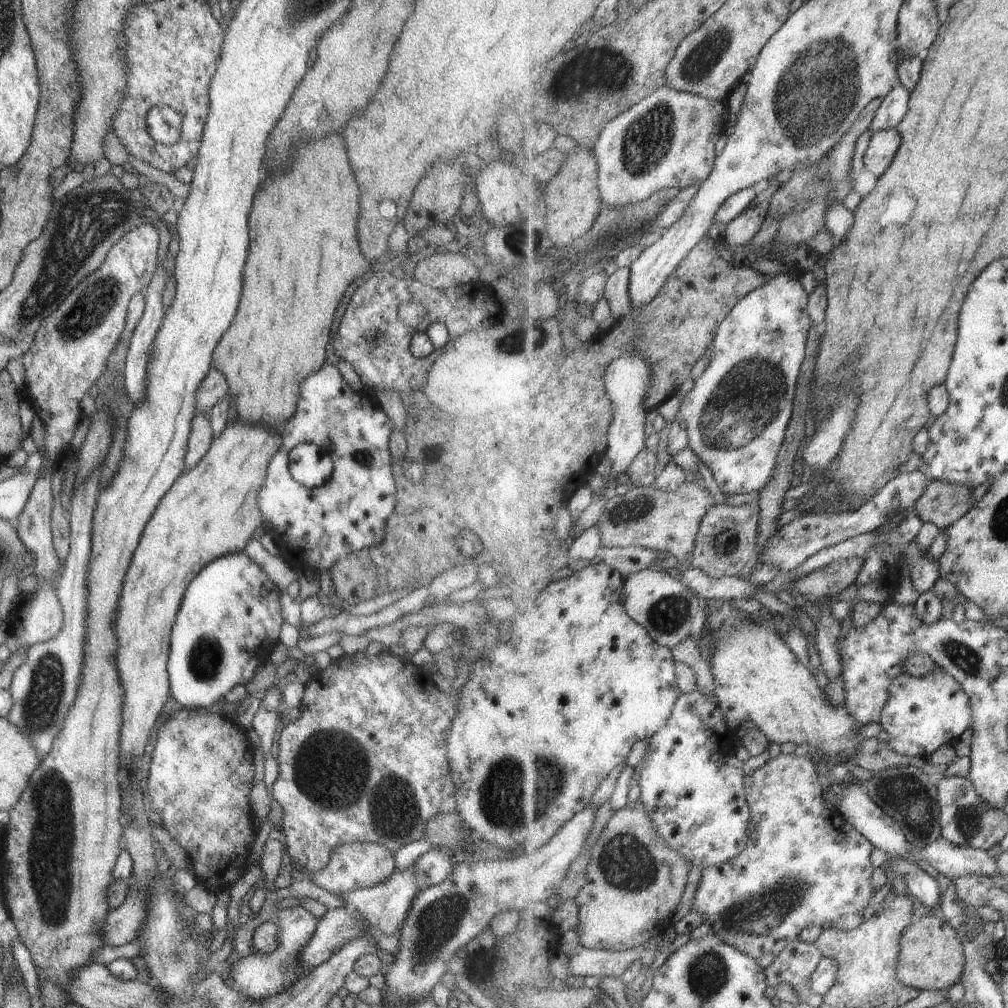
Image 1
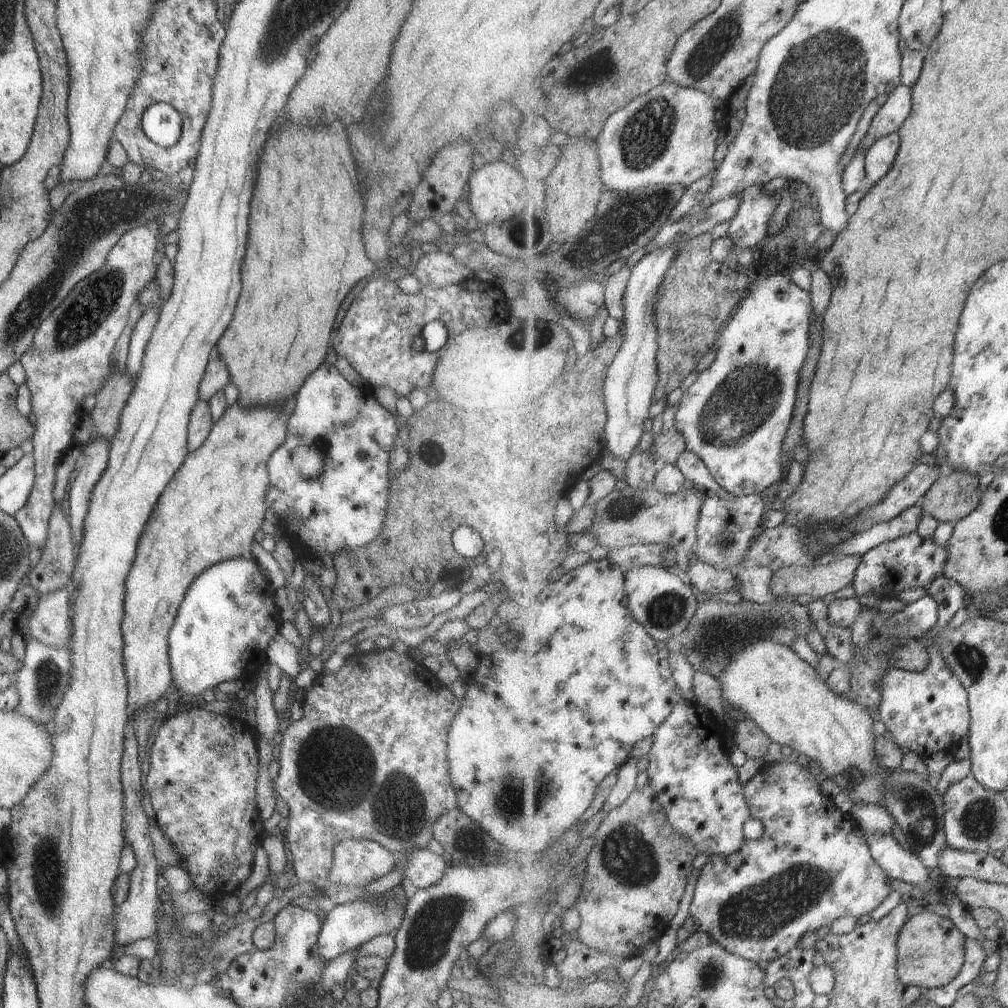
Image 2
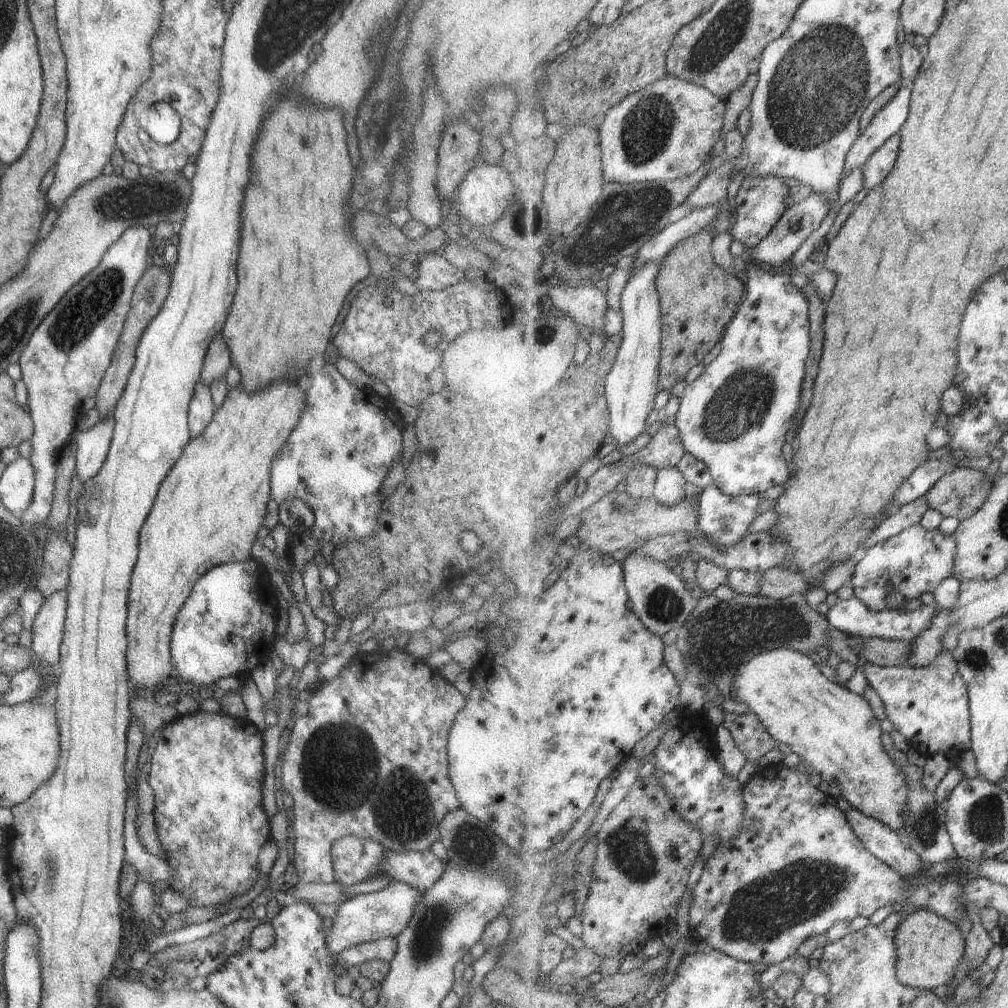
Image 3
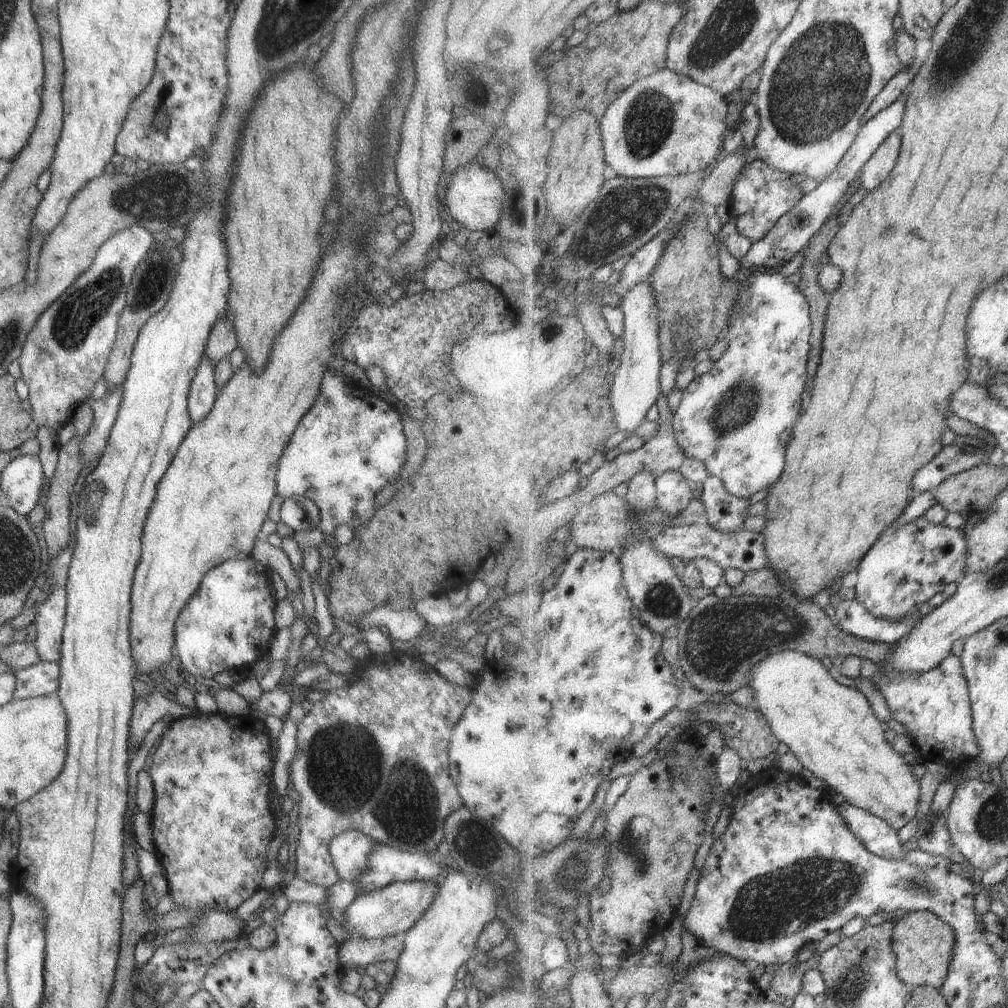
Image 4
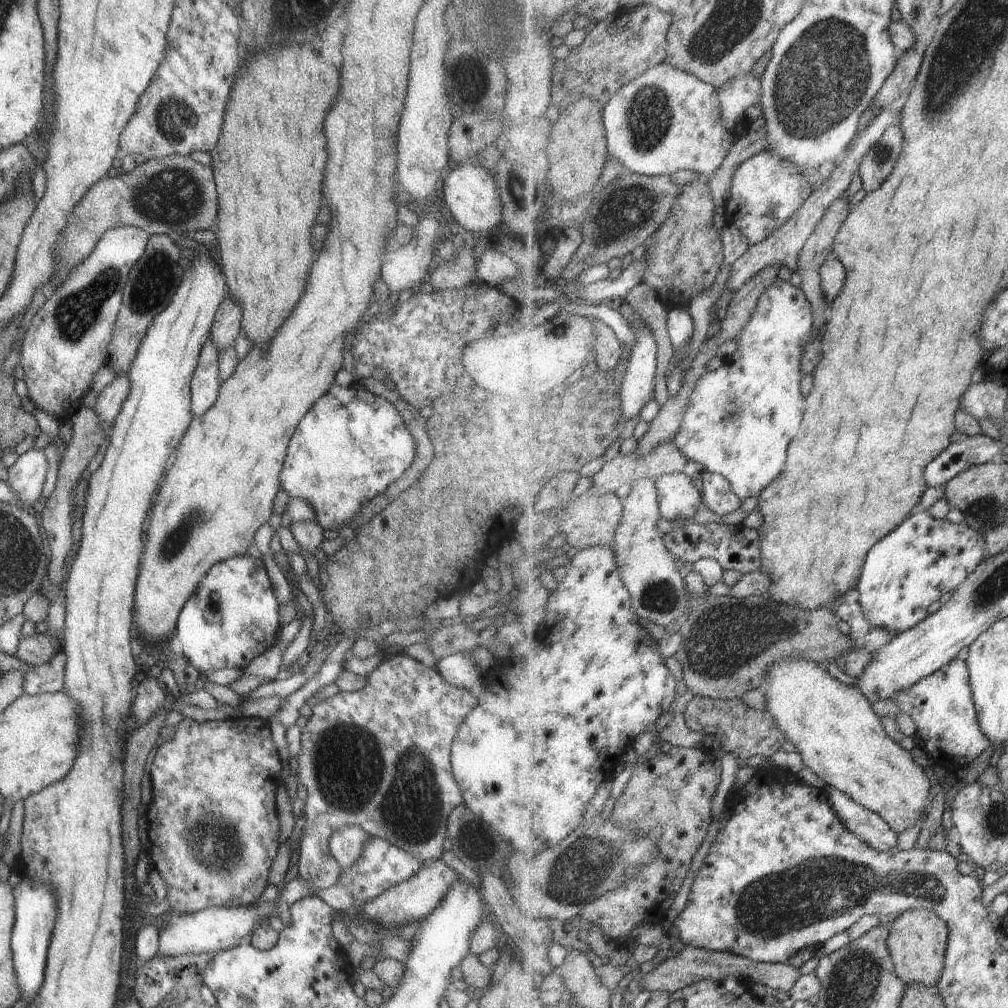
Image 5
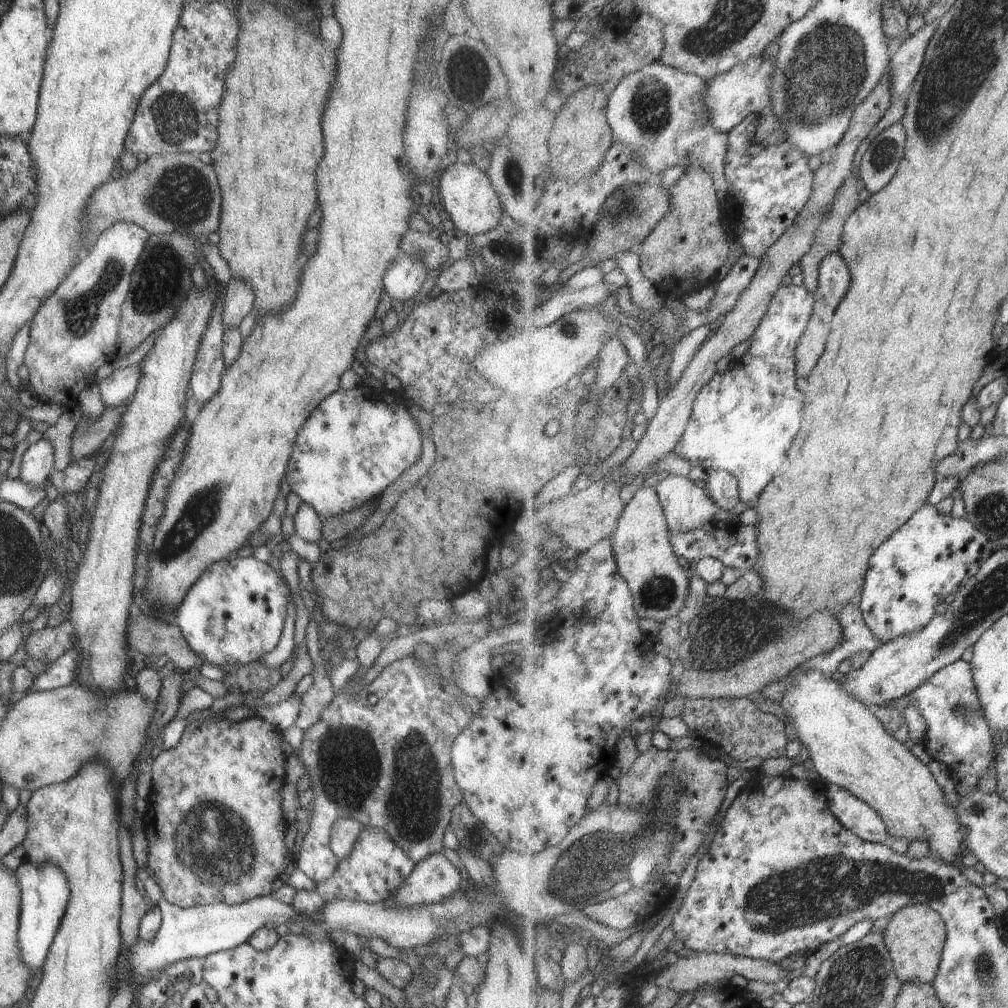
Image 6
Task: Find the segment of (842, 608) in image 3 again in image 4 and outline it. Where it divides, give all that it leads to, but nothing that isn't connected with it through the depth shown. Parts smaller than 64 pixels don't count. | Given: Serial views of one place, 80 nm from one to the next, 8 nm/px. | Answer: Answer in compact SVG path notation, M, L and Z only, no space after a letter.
M856 598L840 601L835 610L834 621L844 631L874 643L892 646L922 618L921 616L909 617L901 622L875 618Z

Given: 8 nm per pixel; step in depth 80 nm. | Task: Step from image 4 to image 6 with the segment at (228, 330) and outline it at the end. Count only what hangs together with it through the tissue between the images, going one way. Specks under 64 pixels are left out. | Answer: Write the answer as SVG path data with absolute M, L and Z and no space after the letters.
M230 277L223 284L222 311L220 314L222 327L237 327L239 321L251 310L253 292L244 280Z

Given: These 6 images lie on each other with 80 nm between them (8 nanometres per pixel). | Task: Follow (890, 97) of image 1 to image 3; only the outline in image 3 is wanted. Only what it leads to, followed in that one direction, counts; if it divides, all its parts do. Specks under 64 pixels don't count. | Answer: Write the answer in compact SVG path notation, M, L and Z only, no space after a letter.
M901 86L897 95L885 106L865 130L860 134L858 142L852 147L846 159L846 169L843 178L849 176L857 168L863 169L867 160L894 135L900 134L909 116L912 100L912 90Z

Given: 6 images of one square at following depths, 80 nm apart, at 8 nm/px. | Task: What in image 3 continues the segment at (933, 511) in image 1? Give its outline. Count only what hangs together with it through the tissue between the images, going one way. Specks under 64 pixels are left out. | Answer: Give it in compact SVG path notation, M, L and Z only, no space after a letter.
M957 468L954 472L943 476L929 492L925 498L929 502L929 508L937 510L941 516L957 518L959 521L972 518L983 509L983 504L990 498L991 490L995 486L995 477L1001 475L997 473L994 477L987 476L981 470L972 470L971 468Z

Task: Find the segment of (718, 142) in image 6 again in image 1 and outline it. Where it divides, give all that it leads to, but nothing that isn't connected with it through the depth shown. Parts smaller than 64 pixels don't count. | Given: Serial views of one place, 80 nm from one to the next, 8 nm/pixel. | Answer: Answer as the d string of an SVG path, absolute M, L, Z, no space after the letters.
M666 86L645 98L639 106L635 105L611 120L593 148L595 158L599 158L599 190L604 204L611 208L621 208L645 202L663 190L685 190L703 185L714 170L715 160L718 158L715 146L724 134L725 121L730 114L726 101L679 92Z

